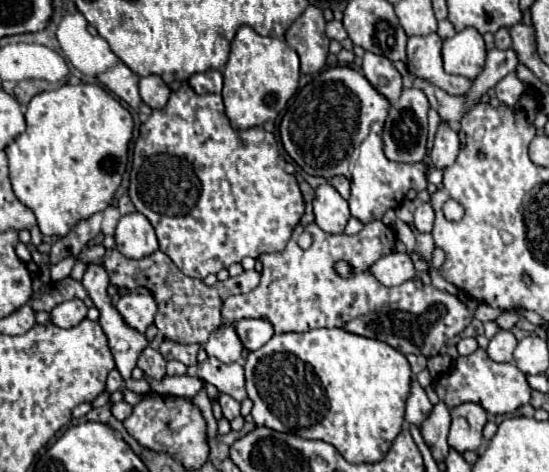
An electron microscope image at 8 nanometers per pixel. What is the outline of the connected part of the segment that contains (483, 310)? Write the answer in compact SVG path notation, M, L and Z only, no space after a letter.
M481 304L474 312L474 317L482 322L494 321L502 313L501 310L497 310L487 306L486 304Z

